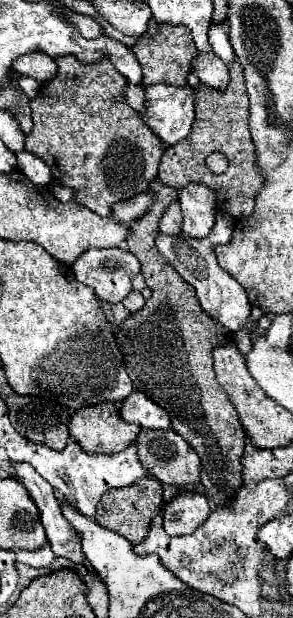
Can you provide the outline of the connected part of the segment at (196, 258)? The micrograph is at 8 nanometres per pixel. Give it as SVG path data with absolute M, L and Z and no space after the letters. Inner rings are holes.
M217 211L216 221L212 232L206 238L182 238L182 236L168 236L168 234L158 234L156 238L156 246L160 250L160 254L164 258L168 258L168 262L180 272L182 278L186 278L198 294L200 306L204 308L204 312L208 312L214 320L218 320L222 326L226 326L228 330L240 330L242 326L250 326L252 330L266 330L272 324L270 316L262 316L258 324L246 324L248 316L250 316L250 304L246 298L246 292L240 288L240 284L226 272L220 268L214 248L218 244L226 244L232 236L236 221L232 216Z

